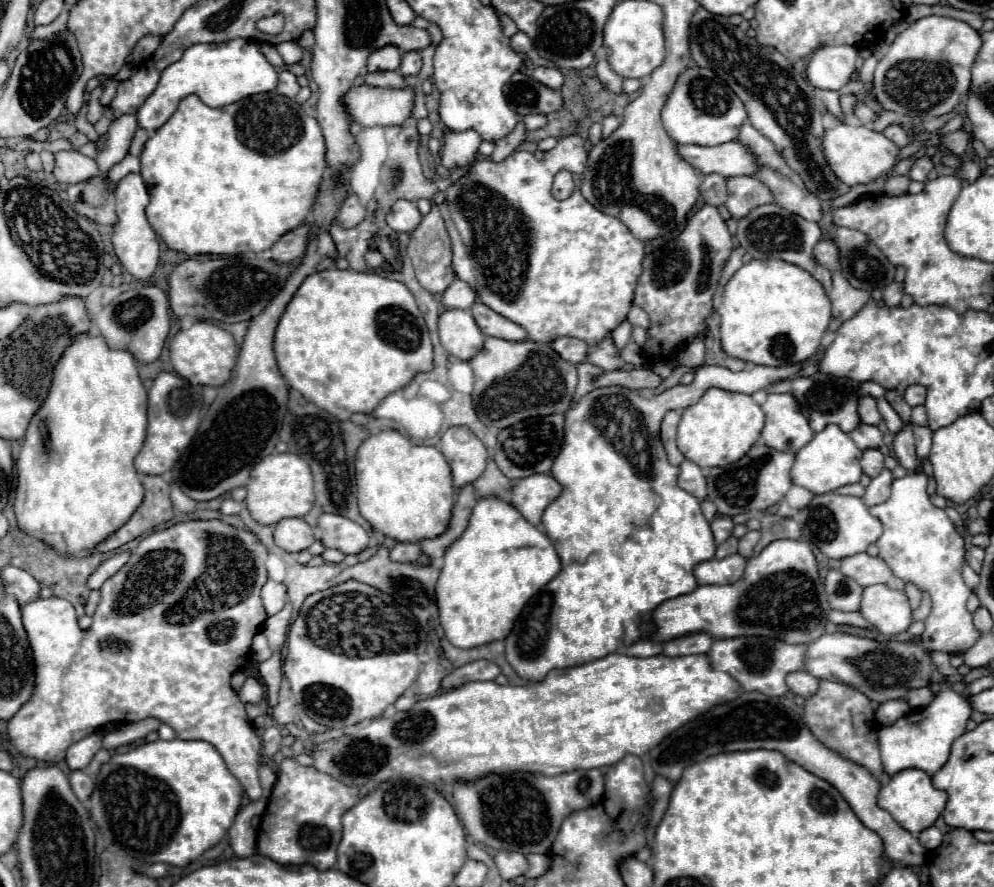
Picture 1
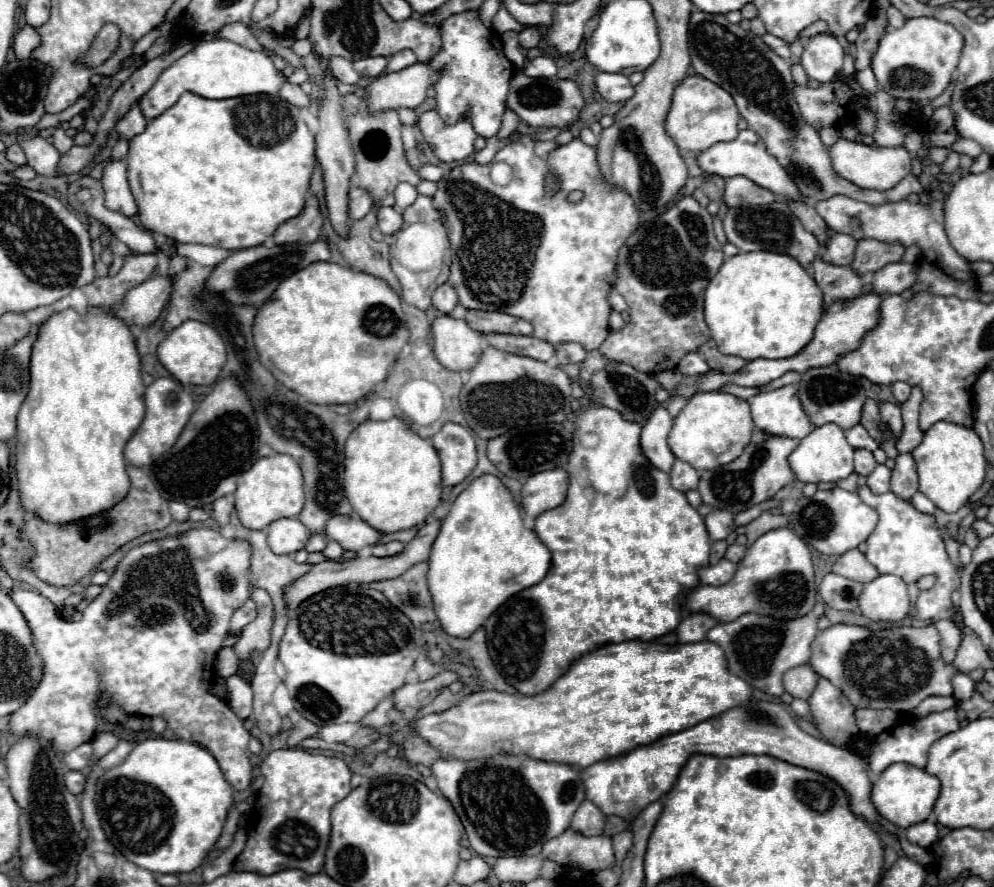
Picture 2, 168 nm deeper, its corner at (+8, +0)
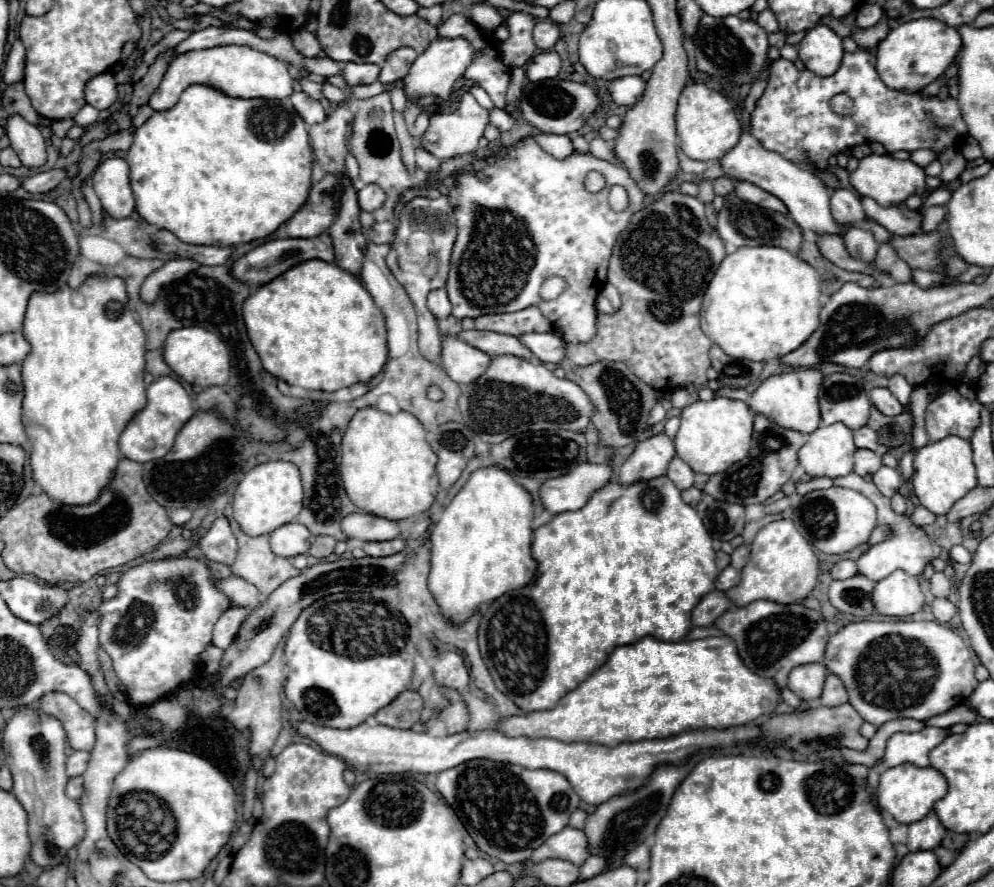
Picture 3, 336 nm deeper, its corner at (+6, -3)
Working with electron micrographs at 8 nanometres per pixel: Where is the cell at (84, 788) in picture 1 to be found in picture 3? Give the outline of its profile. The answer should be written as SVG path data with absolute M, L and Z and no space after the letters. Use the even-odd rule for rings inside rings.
M73 777L67 783L67 795L69 799L79 799L83 793L83 777Z

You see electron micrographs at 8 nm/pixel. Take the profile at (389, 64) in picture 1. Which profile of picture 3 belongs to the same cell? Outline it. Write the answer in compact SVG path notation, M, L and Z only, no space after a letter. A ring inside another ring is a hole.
M345 63L343 77L347 85L371 85L379 77L379 65L373 63Z

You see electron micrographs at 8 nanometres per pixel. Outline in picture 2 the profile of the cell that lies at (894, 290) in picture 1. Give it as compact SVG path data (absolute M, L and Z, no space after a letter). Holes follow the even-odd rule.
M887 264L879 272L873 274L873 292L875 294L901 294L915 282L915 264Z

